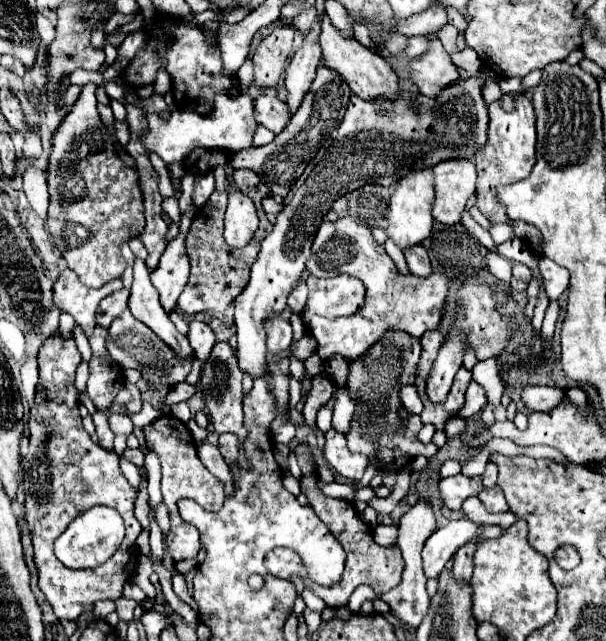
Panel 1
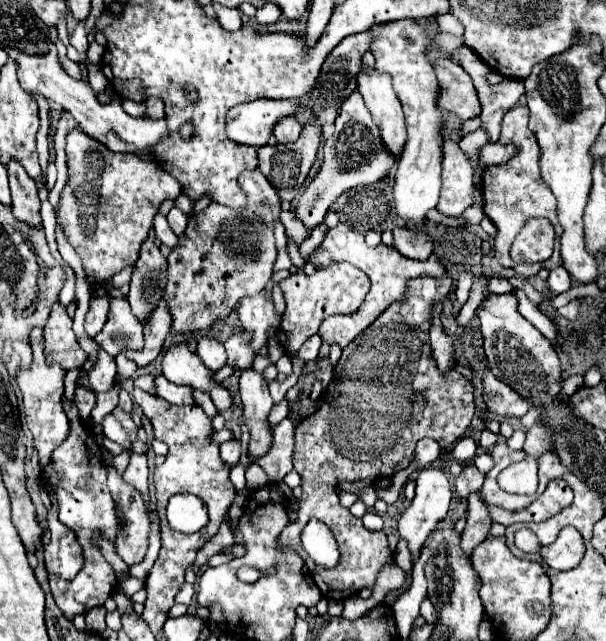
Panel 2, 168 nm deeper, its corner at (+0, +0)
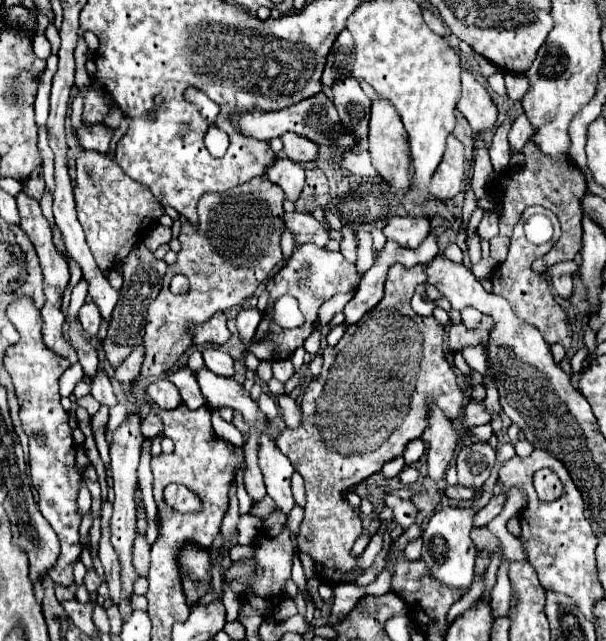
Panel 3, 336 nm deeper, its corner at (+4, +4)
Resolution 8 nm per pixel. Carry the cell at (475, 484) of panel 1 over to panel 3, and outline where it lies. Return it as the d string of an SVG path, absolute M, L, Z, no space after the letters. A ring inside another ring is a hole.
M488 442L464 446L456 458L458 484L472 490L480 490L490 476L494 460L496 460L496 450Z

